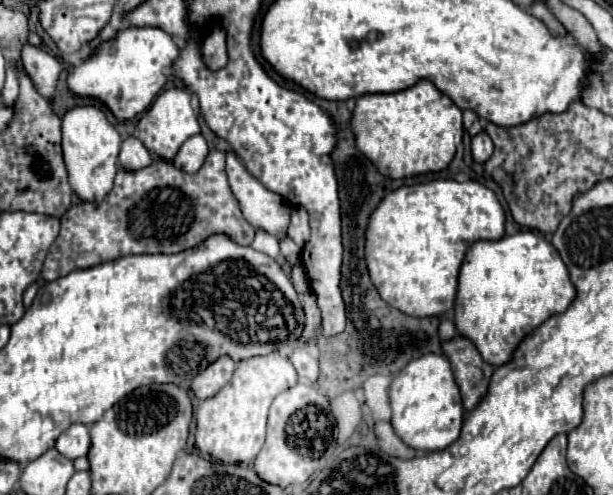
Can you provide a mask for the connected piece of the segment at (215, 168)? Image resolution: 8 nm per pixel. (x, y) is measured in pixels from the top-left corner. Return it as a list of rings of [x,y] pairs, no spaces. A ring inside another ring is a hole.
[[[210,151],[202,169],[198,173],[184,173],[176,169],[166,159],[154,159],[148,167],[130,171],[124,167],[118,167],[114,187],[100,203],[88,203],[82,201],[78,205],[72,205],[62,217],[60,217],[60,233],[56,241],[52,243],[44,265],[42,265],[42,281],[50,283],[60,277],[66,277],[72,271],[78,269],[90,269],[96,265],[102,265],[106,261],[124,257],[124,255],[142,255],[142,253],[180,253],[188,249],[190,245],[198,245],[204,241],[204,237],[212,233],[228,233],[236,243],[250,245],[254,241],[256,229],[244,219],[240,205],[228,185],[228,177],[224,171],[224,153],[222,151]]]

